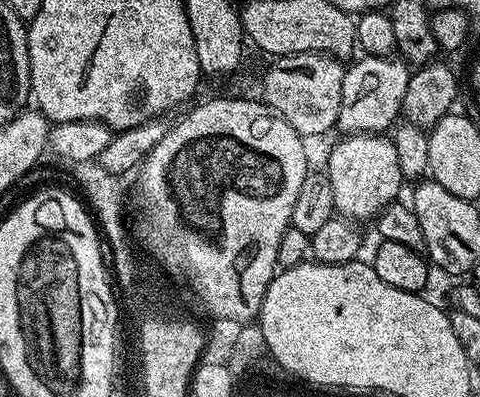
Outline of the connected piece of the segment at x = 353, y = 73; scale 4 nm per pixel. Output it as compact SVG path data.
M361 56L361 61L353 60L345 68L342 83L342 107L338 111L336 124L344 135L353 133L383 134L397 124L406 99L406 83L410 83L412 73L409 66L399 56Z

